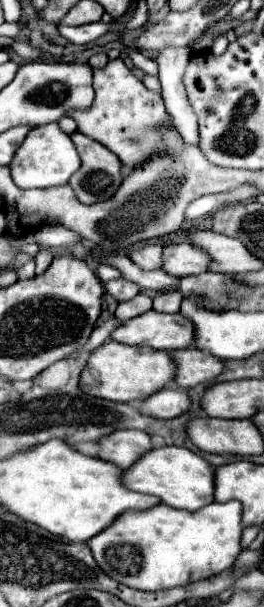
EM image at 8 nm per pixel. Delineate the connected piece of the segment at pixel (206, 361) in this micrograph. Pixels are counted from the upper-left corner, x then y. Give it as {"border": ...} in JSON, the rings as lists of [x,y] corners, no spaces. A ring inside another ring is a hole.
{"border":[[[183,348],[169,352],[175,362],[175,382],[183,388],[191,388],[203,382],[215,380],[223,370],[223,360],[217,360],[215,356],[207,352],[199,352],[197,348]]]}

